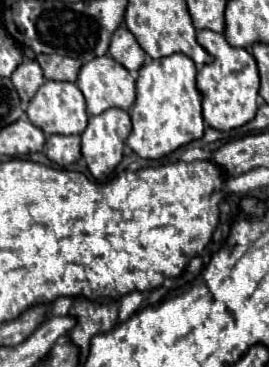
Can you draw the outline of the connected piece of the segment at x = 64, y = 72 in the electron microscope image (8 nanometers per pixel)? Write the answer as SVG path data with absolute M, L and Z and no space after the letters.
M37 55L37 61L43 69L45 79L55 79L55 81L71 81L75 83L81 61L73 57L63 57L63 55Z

